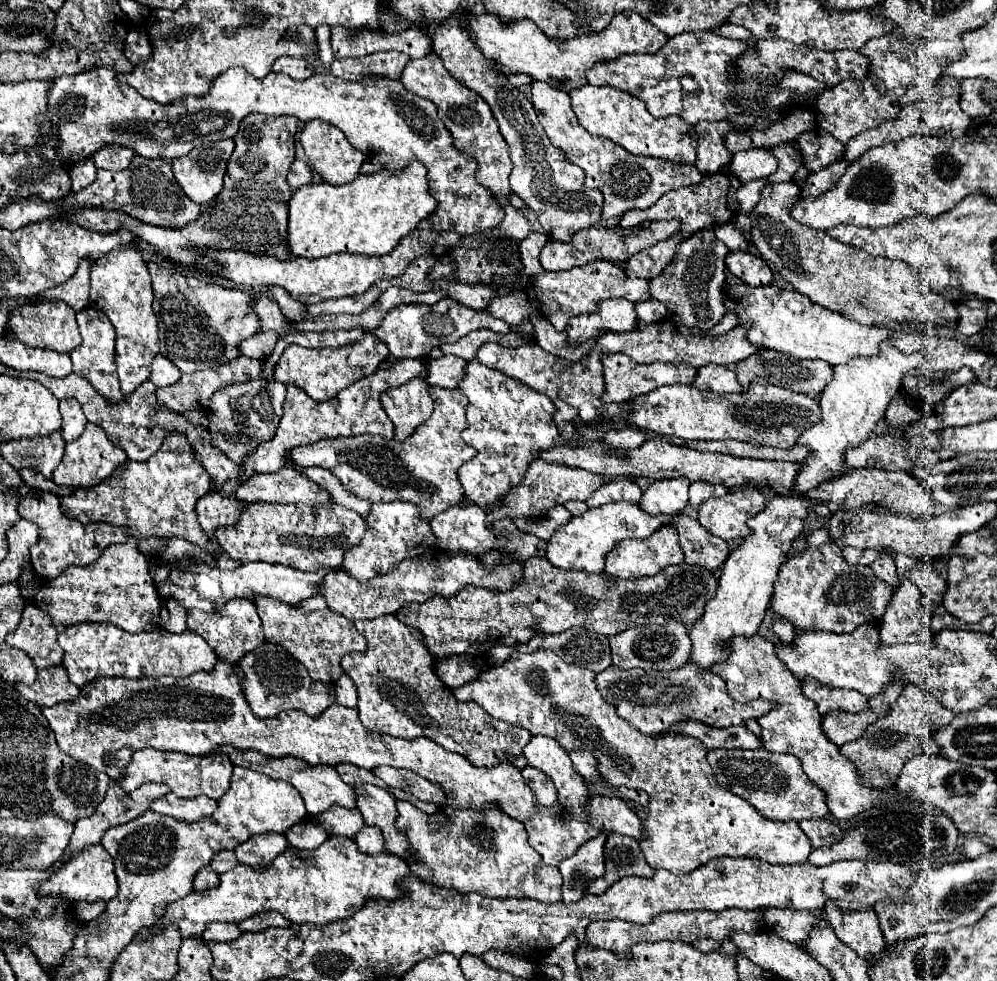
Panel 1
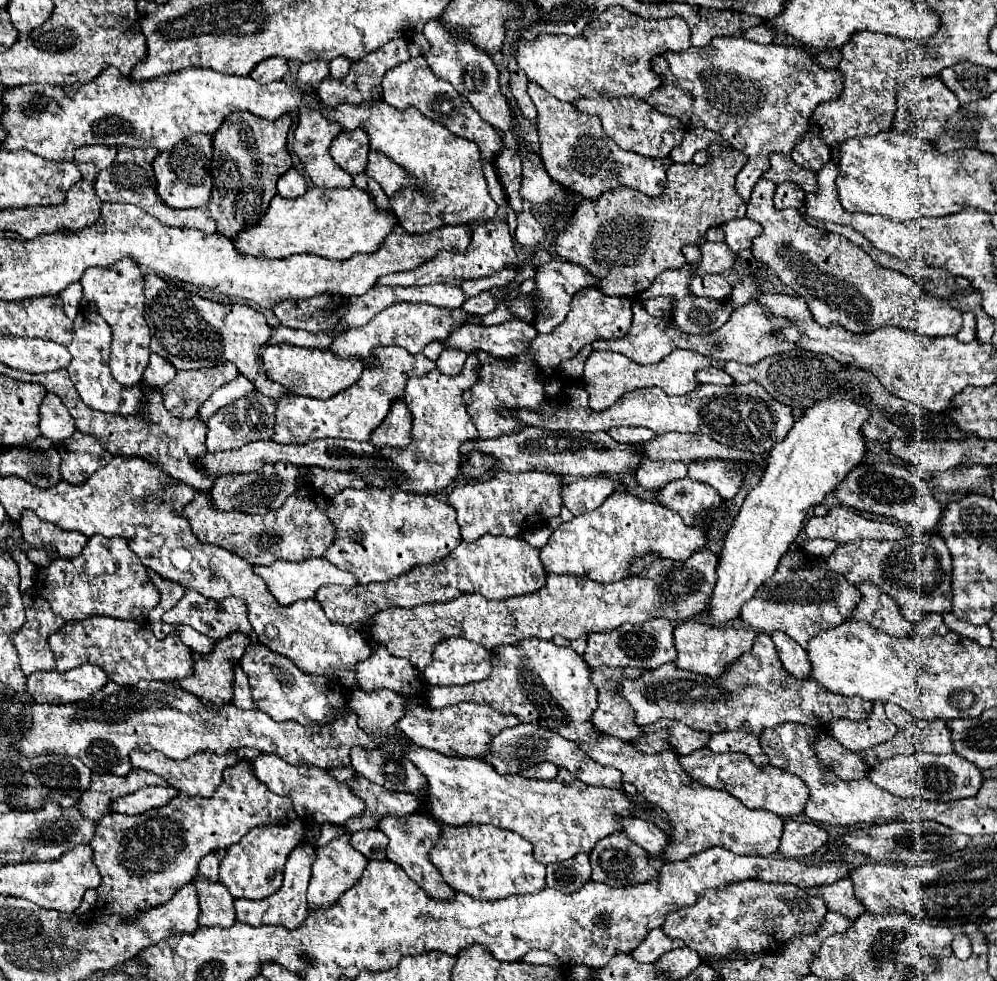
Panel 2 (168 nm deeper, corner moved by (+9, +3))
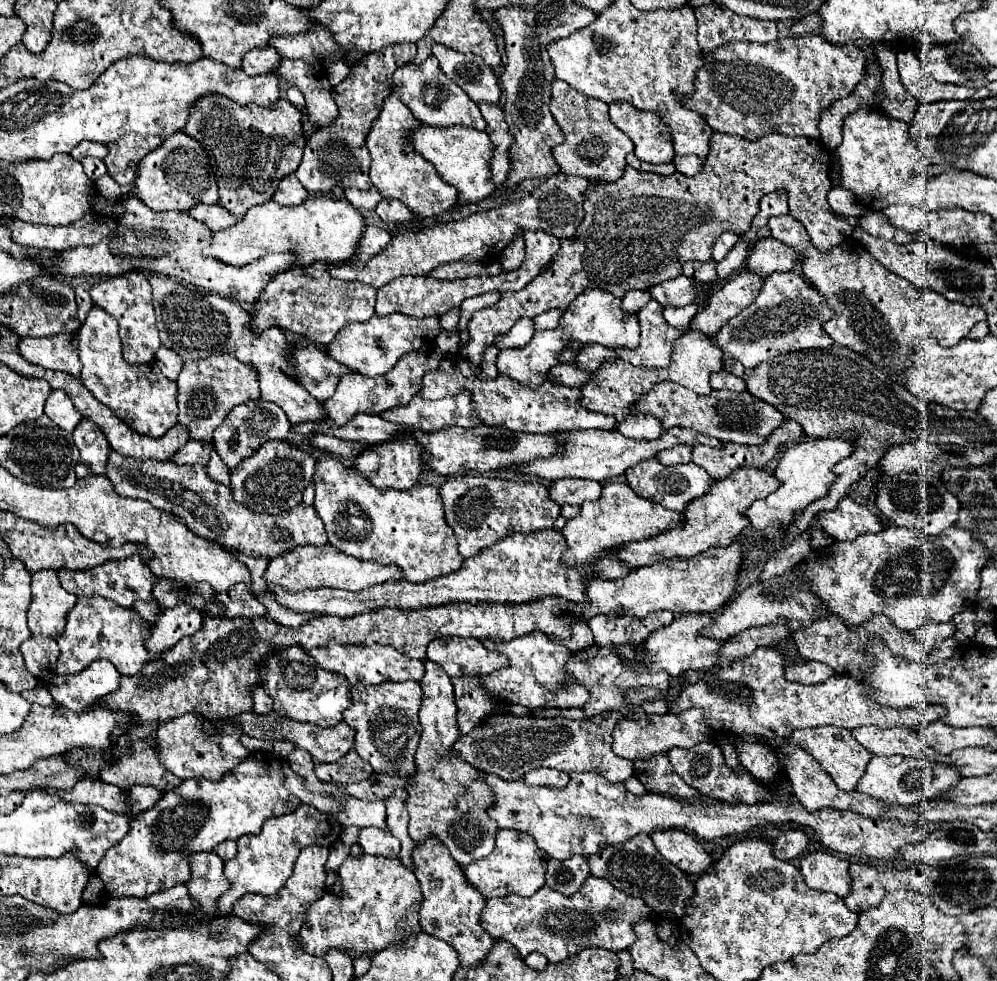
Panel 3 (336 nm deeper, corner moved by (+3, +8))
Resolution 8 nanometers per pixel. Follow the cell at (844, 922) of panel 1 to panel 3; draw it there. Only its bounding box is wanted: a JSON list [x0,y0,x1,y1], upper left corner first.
[800,852,852,898]

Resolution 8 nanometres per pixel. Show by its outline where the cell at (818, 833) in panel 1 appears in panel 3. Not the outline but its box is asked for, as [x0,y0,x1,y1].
[774,830,810,860]

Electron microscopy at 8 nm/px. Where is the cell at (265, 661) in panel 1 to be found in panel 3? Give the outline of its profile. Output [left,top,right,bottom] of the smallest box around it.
[260,646,352,728]

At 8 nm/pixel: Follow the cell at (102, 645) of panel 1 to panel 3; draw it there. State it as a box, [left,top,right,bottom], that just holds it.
[58,598,164,676]

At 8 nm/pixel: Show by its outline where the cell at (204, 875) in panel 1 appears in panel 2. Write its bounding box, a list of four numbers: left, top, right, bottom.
[200,853,220,881]

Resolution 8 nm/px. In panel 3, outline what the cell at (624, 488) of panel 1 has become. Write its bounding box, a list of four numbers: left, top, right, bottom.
[550,478,602,506]

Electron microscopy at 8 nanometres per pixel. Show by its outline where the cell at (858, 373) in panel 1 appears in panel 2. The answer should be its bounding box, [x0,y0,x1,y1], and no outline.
[708,391,868,623]

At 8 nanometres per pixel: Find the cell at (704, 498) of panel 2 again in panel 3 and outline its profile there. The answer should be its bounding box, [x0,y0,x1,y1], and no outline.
[626,458,714,512]

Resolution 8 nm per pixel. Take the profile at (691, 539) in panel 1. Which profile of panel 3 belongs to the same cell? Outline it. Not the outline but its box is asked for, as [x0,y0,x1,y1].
[562,482,684,580]

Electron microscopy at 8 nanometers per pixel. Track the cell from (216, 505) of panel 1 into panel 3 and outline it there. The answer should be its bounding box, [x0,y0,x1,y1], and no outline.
[230,440,316,514]

